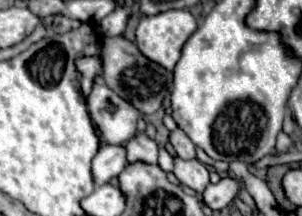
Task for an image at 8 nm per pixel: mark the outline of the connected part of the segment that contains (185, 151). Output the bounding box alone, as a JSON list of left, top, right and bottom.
[170,129,196,159]

